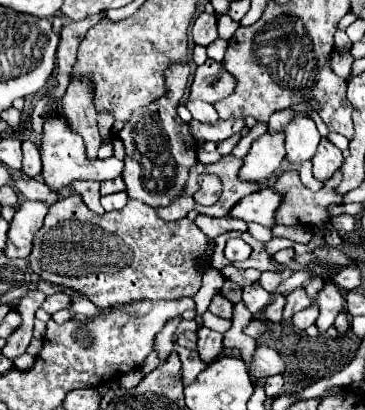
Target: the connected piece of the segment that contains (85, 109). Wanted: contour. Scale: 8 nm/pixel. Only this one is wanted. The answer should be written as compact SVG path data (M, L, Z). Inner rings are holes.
M71 79L67 93L61 99L63 119L69 129L79 133L85 141L87 159L97 157L97 149L101 145L101 135L97 131L97 111L93 105L93 85L85 79Z

